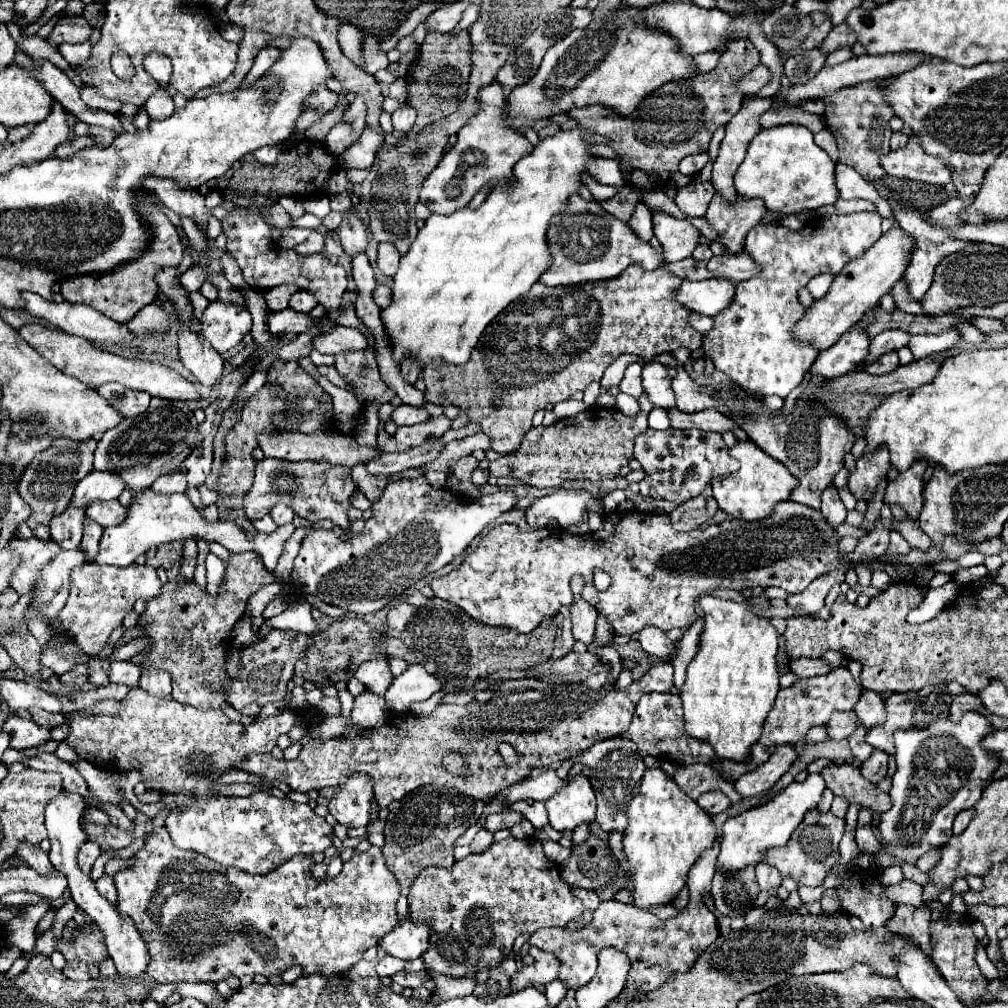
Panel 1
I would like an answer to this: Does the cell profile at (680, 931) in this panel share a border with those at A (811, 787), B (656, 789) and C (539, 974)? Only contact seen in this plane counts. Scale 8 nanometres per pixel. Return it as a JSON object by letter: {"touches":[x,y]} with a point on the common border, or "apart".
{"A":{"touches":[718,853]},"B":{"touches":[697,859]},"C":{"touches":[554,955]}}

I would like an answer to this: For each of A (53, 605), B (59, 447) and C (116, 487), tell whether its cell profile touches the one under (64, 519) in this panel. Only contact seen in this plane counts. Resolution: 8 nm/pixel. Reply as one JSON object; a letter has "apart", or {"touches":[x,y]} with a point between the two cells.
{"A":{"touches":[71,548]},"B":{"touches":[58,514]},"C":{"touches":[78,505]}}

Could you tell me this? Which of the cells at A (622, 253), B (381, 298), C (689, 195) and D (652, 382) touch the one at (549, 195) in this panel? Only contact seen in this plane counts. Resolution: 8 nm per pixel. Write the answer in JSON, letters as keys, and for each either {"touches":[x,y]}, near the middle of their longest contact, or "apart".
{"A":{"touches":[547,237]},"B":{"touches":[391,299]},"C":"apart","D":"apart"}

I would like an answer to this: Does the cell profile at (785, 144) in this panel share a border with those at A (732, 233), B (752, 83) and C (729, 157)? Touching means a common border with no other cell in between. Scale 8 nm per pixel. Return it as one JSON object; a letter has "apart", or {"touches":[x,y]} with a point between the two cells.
{"A":{"touches":[754,197]},"B":"apart","C":{"touches":[741,162]}}

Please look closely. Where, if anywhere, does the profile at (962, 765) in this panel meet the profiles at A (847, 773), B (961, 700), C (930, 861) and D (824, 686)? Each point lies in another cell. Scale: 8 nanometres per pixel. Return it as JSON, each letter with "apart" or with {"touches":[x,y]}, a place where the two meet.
{"A":{"touches":[891,803]},"B":{"touches":[960,716]},"C":{"touches":[929,849]},"D":"apart"}

